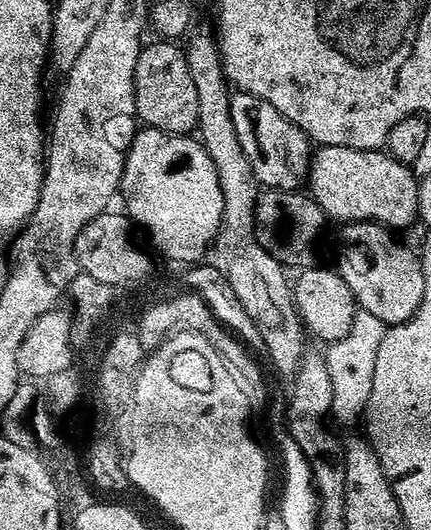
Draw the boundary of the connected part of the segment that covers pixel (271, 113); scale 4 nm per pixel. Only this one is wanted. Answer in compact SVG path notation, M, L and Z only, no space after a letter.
M235 92L230 98L232 127L236 127L236 139L244 147L244 153L252 163L259 186L266 189L294 191L311 176L312 142L306 132L292 123L272 103L251 93Z

